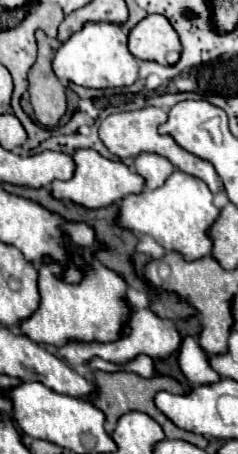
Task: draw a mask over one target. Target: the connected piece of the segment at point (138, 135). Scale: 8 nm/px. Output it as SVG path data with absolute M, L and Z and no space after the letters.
M144 107L144 109L138 109L138 111L114 113L114 115L108 115L108 117L102 121L102 125L100 125L100 139L104 141L104 145L108 147L108 151L110 151L112 155L120 157L120 159L136 157L136 155L140 155L140 153L156 153L156 155L166 157L166 159L168 159L176 169L180 169L182 173L188 173L188 175L192 175L192 177L202 179L202 181L210 187L212 193L222 191L222 181L220 181L220 177L216 175L214 167L212 167L208 161L204 161L204 159L200 159L200 157L196 157L196 155L184 151L182 147L178 147L178 143L176 143L170 135L158 135L156 129L158 129L158 125L164 123L166 119L168 119L166 111L164 111L164 109L158 109L158 107Z

